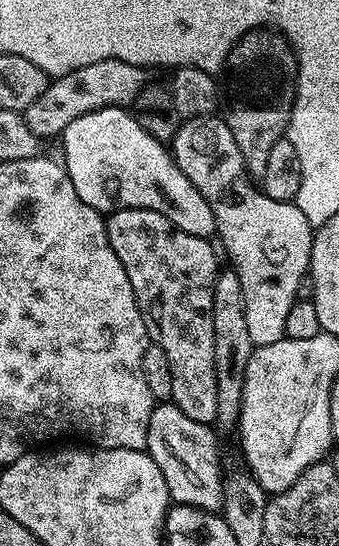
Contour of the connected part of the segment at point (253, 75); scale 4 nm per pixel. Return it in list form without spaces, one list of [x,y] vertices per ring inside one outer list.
[[[255,29],[234,42],[230,56],[226,58],[226,67],[229,70],[225,72],[224,118],[228,129],[232,129],[240,157],[244,157],[247,173],[260,177],[264,173],[264,165],[268,165],[272,145],[285,136],[286,125],[290,121],[296,82],[294,48],[286,42],[285,35],[273,29]]]

